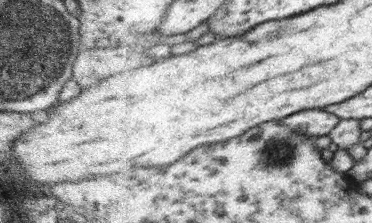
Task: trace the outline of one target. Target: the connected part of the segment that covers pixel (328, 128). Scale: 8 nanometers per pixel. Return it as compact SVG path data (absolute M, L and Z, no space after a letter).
M326 109L305 110L300 114L294 114L290 118L283 119L286 126L293 127L294 130L301 131L302 134L310 136L328 136L340 124L337 114Z

